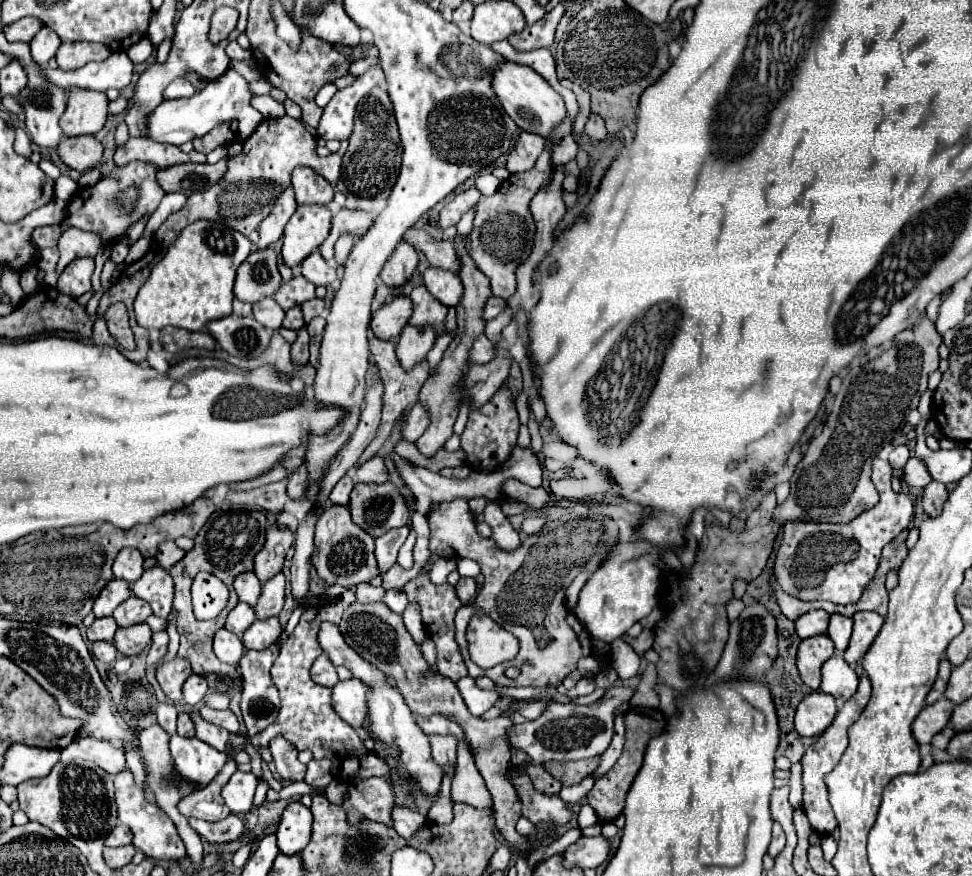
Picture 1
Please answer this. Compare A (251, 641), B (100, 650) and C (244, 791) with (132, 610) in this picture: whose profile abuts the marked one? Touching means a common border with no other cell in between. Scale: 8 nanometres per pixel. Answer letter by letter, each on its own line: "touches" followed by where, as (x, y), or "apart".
A: apart
B: apart
C: apart

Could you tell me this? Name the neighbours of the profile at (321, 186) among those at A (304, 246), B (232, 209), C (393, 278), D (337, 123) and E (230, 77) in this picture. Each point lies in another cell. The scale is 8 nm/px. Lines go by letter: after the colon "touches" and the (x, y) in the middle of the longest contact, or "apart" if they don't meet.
A: touches (314, 204)
B: touches (314, 171)
C: apart
D: apart
E: apart

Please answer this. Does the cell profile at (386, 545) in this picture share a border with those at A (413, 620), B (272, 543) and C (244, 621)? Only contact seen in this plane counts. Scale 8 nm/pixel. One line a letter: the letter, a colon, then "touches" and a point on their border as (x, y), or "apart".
A: apart
B: apart
C: apart

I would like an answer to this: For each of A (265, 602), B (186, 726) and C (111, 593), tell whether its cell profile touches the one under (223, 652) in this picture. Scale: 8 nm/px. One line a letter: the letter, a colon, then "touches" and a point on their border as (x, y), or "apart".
A: apart
B: apart
C: apart

